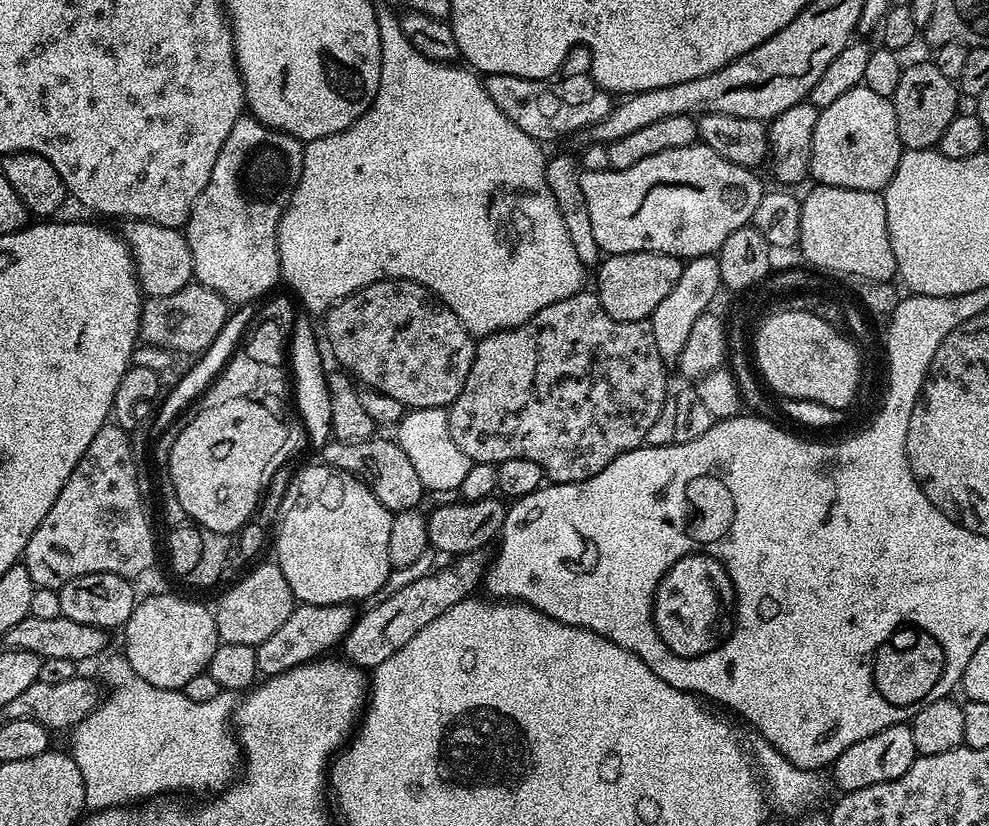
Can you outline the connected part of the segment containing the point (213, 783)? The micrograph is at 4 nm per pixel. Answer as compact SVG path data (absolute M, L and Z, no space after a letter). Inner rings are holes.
M127 659L112 660L108 664L108 684L112 687L112 693L105 695L100 701L100 705L92 711L82 722L78 722L76 727L71 729L72 748L70 755L77 763L82 772L82 779L85 783L87 807L92 810L101 808L122 808L135 805L137 802L147 802L161 794L180 794L176 792L208 792L204 794L219 794L237 779L238 769L242 764L242 753L237 737L234 735L234 728L230 721L233 719L238 703L237 697L233 693L221 690L218 698L213 698L211 702L193 702L191 698L186 698L182 690L175 688L159 688L150 686L141 676L128 665Z

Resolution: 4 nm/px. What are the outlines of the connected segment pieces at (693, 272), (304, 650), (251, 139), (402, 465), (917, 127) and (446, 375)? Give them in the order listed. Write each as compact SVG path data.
M715 255L693 256L685 263L682 278L662 302L652 311L650 323L654 330L654 342L658 345L658 354L662 354L665 362L679 361L682 346L686 346L686 338L690 338L690 329L694 322L702 318L705 312L713 307L712 299L722 292L720 283L720 262Z
M302 604L293 607L290 618L266 638L266 642L255 645L258 658L258 673L261 677L277 676L286 670L308 664L311 660L323 657L332 647L343 645L346 634L352 629L358 615L352 604Z
M248 114L241 115L240 119L234 122L234 126L230 126L230 134L226 134L226 142L222 142L222 150L218 150L218 158L214 162L214 170L210 170L210 182L206 182L206 190L202 190L202 194L198 194L198 202L194 202L190 218L183 229L184 236L190 246L190 254L192 255L192 275L199 283L212 288L218 295L236 306L255 302L254 300L258 299L259 296L262 296L261 298L267 297L273 291L271 288L275 286L276 280L278 284L281 279L280 255L278 254L278 226L280 225L280 219L284 216L284 209L288 207L291 201L292 189L300 181L303 161L304 144L288 132L279 132L277 128L268 128Z
M332 438L322 448L322 453L324 453L323 463L343 472L349 472L352 476L360 477L367 488L372 489L378 502L382 502L382 506L386 506L389 512L395 514L421 507L420 499L426 496L426 489L422 480L418 478L413 463L410 462L406 452L400 448L395 439L373 438L362 442L344 442Z
M935 63L908 64L902 78L898 82L898 90L891 97L892 105L896 111L898 134L901 145L910 148L936 148L940 143L942 134L958 115L961 93L957 85L942 70L936 68Z
M376 280L370 286L358 289L353 296L347 296L344 300L336 301L336 303L328 309L323 320L324 332L328 335L328 344L332 347L332 352L336 355L337 362L340 363L337 365L339 365L343 371L355 377L365 389L381 392L390 398L398 398L398 402L402 402L405 409L447 409L456 401L458 394L462 394L462 390L466 386L466 374L470 374L470 366L474 362L474 354L476 353L476 340L472 333L466 330L466 326L462 326L458 314L454 314L454 310L447 308L447 306L426 286L415 284L412 280Z

